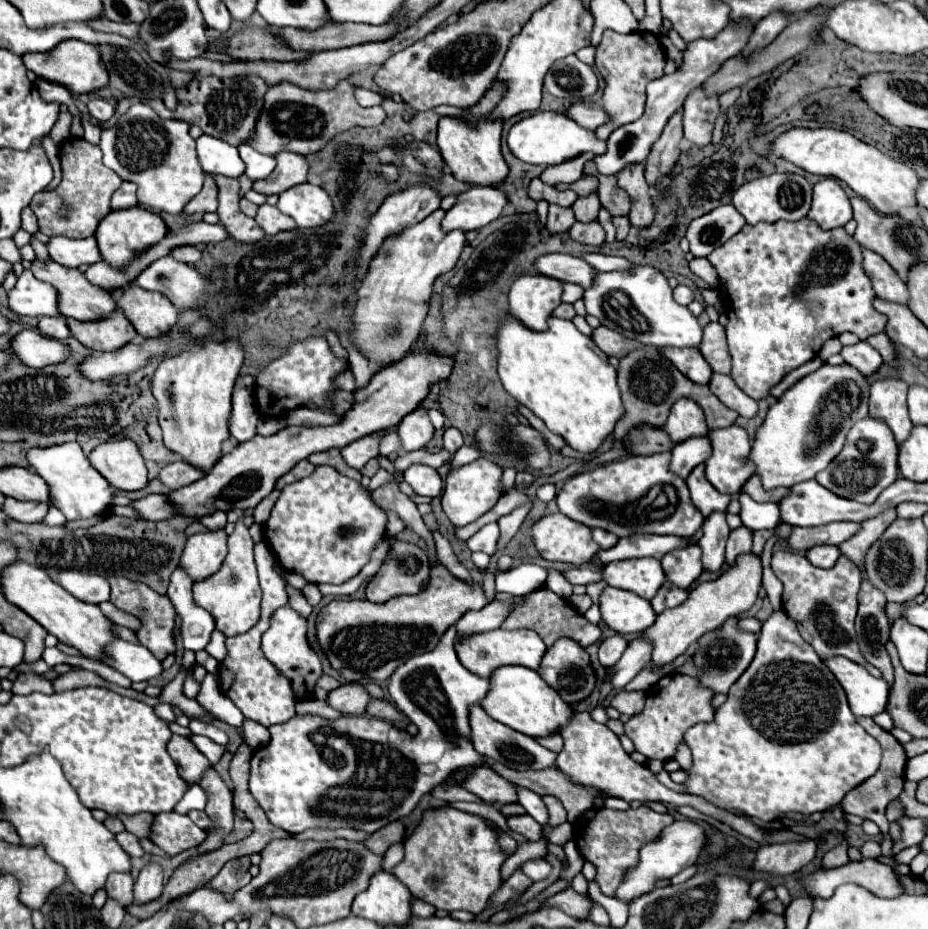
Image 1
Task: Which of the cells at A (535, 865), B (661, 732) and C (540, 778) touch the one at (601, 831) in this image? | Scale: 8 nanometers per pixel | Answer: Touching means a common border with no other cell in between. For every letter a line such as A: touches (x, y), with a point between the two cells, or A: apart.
A: apart
B: apart
C: touches (582, 813)

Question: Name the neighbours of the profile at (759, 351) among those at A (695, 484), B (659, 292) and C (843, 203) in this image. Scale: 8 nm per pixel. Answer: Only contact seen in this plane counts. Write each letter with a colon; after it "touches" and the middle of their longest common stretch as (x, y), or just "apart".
A: apart
B: apart
C: touches (821, 226)

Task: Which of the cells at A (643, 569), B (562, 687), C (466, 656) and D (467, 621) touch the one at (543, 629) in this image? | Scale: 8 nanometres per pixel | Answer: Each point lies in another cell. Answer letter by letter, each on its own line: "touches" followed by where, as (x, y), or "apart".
A: apart
B: touches (567, 638)
C: touches (529, 629)
D: touches (507, 612)

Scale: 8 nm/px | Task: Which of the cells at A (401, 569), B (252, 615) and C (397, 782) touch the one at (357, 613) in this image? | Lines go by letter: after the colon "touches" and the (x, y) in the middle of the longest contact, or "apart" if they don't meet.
A: touches (404, 594)
B: apart
C: touches (422, 653)

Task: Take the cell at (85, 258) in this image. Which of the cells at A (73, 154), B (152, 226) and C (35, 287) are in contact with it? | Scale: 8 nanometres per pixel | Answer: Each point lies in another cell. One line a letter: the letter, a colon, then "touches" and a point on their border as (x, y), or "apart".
A: touches (71, 236)
B: touches (98, 248)
C: apart

